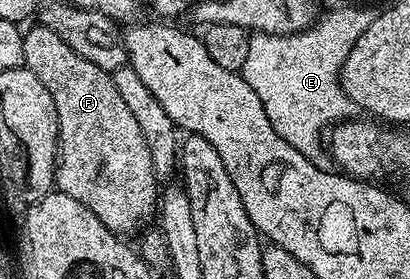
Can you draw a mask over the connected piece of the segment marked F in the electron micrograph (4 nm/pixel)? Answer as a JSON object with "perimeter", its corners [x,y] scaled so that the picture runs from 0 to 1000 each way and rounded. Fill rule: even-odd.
{"perimeter":[[[98,82],[85,86],[85,104],[71,108],[66,100],[56,115],[54,151],[59,154],[59,211],[63,215],[61,244],[73,247],[78,269],[88,269],[88,283],[98,283],[98,297],[107,297],[107,312],[117,312],[117,341],[127,341],[127,355],[137,369],[137,398],[141,401],[141,573],[132,609],[132,659],[139,688],[176,699],[176,713],[185,713],[185,728],[205,728],[205,742],[215,742],[215,756],[224,756],[224,771],[234,771],[234,785],[244,785],[244,799],[254,799],[254,814],[263,814],[276,835],[310,842],[307,835],[339,832],[337,839],[344,839],[359,817],[354,806],[363,792],[368,803],[378,789],[385,760],[390,638],[371,613],[371,552],[361,541],[361,513],[351,513],[351,484],[341,470],[341,452],[332,444],[332,423],[322,416],[322,398],[312,398],[302,355],[293,355],[293,326],[283,326],[276,272],[244,240],[234,240],[234,226],[215,226],[215,211],[205,211],[205,197],[185,197],[185,183],[176,183],[176,168],[166,168],[166,154],[156,154],[156,140],[146,140],[146,125],[137,125],[137,111],[107,97]]]}

